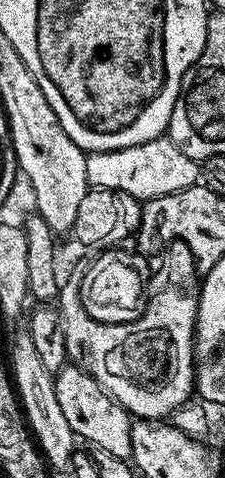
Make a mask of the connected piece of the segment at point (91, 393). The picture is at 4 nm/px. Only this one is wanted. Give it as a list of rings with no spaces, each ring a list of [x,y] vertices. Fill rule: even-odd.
[[[67,364],[53,375],[57,403],[68,420],[69,427],[79,439],[91,442],[94,450],[129,459],[132,452],[132,415],[88,372]]]

